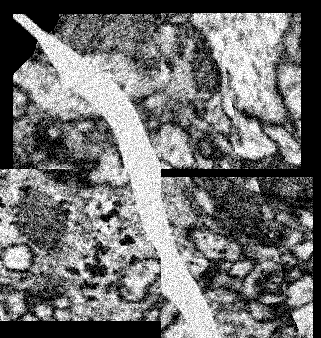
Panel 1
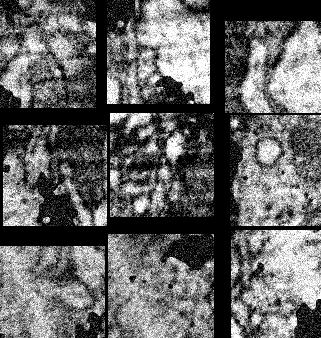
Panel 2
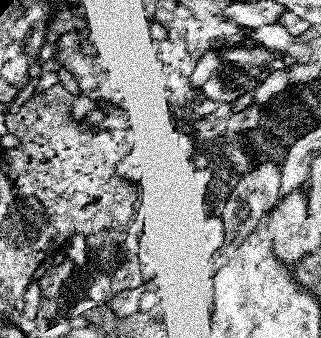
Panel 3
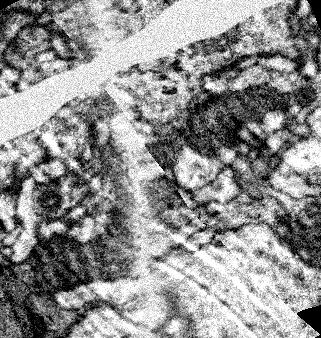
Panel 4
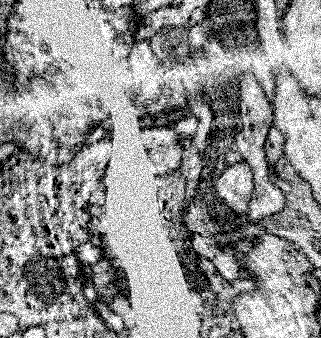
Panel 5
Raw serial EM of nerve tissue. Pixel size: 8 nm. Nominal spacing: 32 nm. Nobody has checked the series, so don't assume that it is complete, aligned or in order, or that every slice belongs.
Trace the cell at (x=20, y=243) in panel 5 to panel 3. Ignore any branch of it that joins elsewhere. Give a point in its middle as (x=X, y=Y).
(x=52, y=185)

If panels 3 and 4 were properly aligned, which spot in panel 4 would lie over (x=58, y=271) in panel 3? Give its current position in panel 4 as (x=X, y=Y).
(x=244, y=79)

